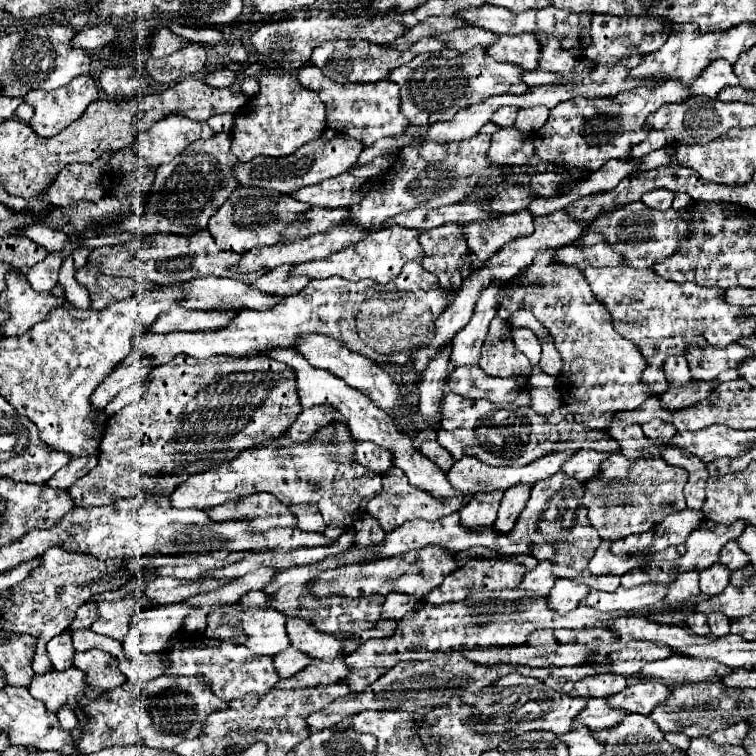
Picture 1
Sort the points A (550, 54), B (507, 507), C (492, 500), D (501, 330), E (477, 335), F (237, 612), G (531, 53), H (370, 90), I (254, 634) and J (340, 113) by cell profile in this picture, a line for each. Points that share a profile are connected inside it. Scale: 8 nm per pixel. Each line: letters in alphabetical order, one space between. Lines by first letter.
A
B
C
D
E
F I
G
H J

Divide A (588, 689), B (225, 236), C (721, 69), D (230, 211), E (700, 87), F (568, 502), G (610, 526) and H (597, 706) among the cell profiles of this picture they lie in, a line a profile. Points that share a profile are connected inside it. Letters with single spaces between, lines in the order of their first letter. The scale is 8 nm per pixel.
A
B D
C E
F
G
H

